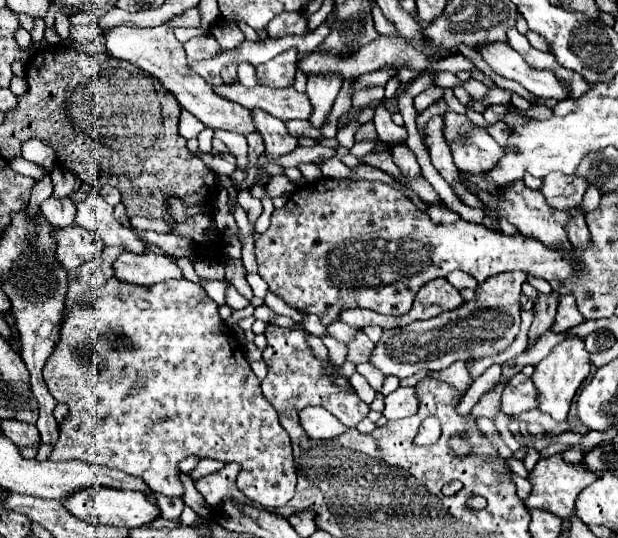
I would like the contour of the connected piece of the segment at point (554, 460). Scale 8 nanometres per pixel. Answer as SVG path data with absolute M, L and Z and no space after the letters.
M552 455L552 457L542 457L536 467L530 471L528 475L528 481L532 485L532 491L524 501L524 505L528 509L542 509L542 511L550 511L558 517L568 517L572 507L574 507L574 501L576 497L580 495L582 489L586 489L592 481L596 479L596 475L592 471L588 471L582 463L578 465L570 465L570 463L564 463L562 455Z

